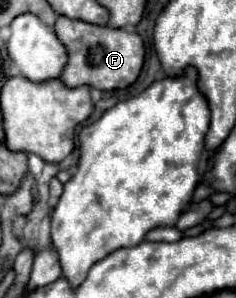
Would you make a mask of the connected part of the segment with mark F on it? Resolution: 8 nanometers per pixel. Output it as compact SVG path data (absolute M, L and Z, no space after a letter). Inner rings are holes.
M58 17L54 31L68 51L68 63L60 75L60 81L64 85L68 87L90 85L100 91L110 91L110 89L124 89L136 81L144 63L144 41L136 31L100 27L68 17ZM92 33L94 37L86 39L86 35Z

